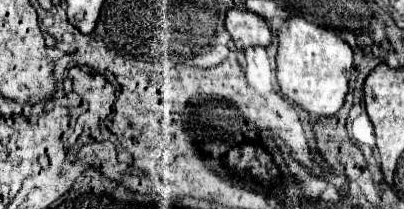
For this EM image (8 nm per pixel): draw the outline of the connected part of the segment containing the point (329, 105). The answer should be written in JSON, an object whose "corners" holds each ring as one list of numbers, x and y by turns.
{"corners":[[290,17,278,29,276,65,282,95,310,115,332,117,344,105,344,97,348,91,348,75,352,69,352,49,336,33,322,29,306,21,304,17]]}

